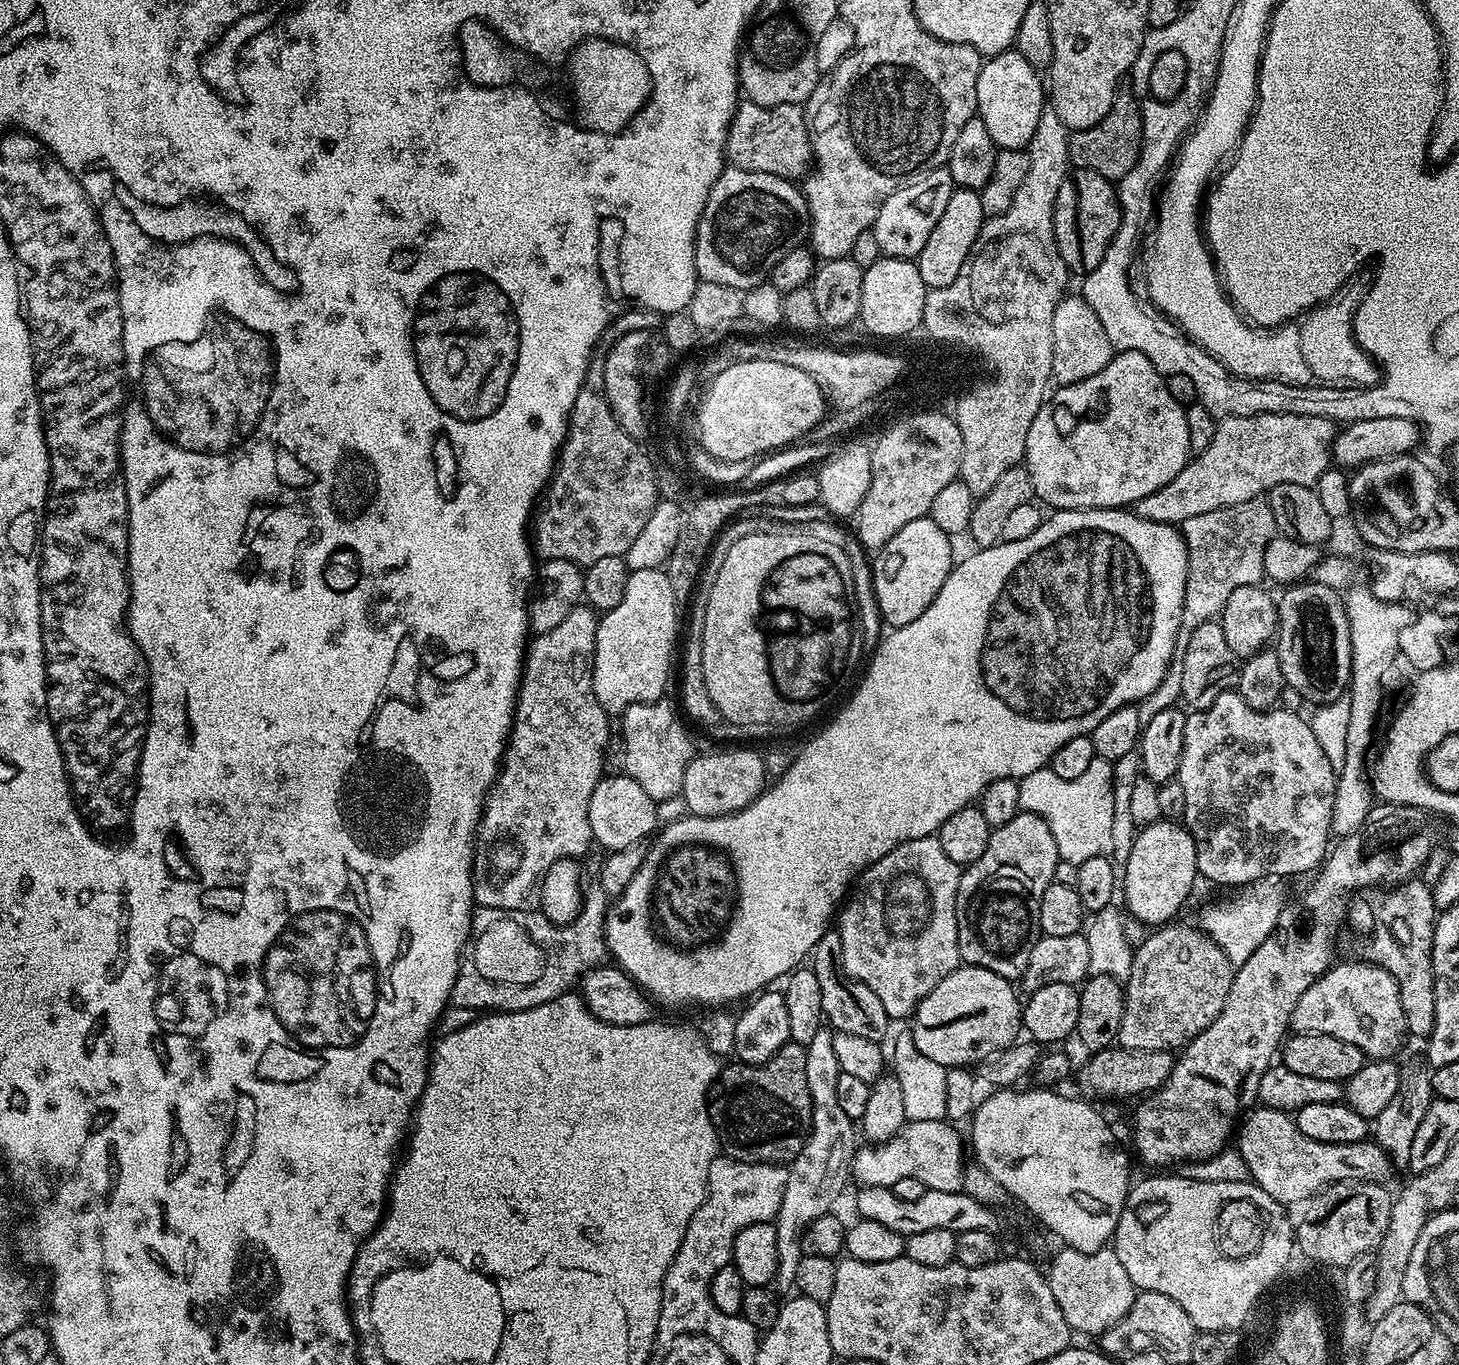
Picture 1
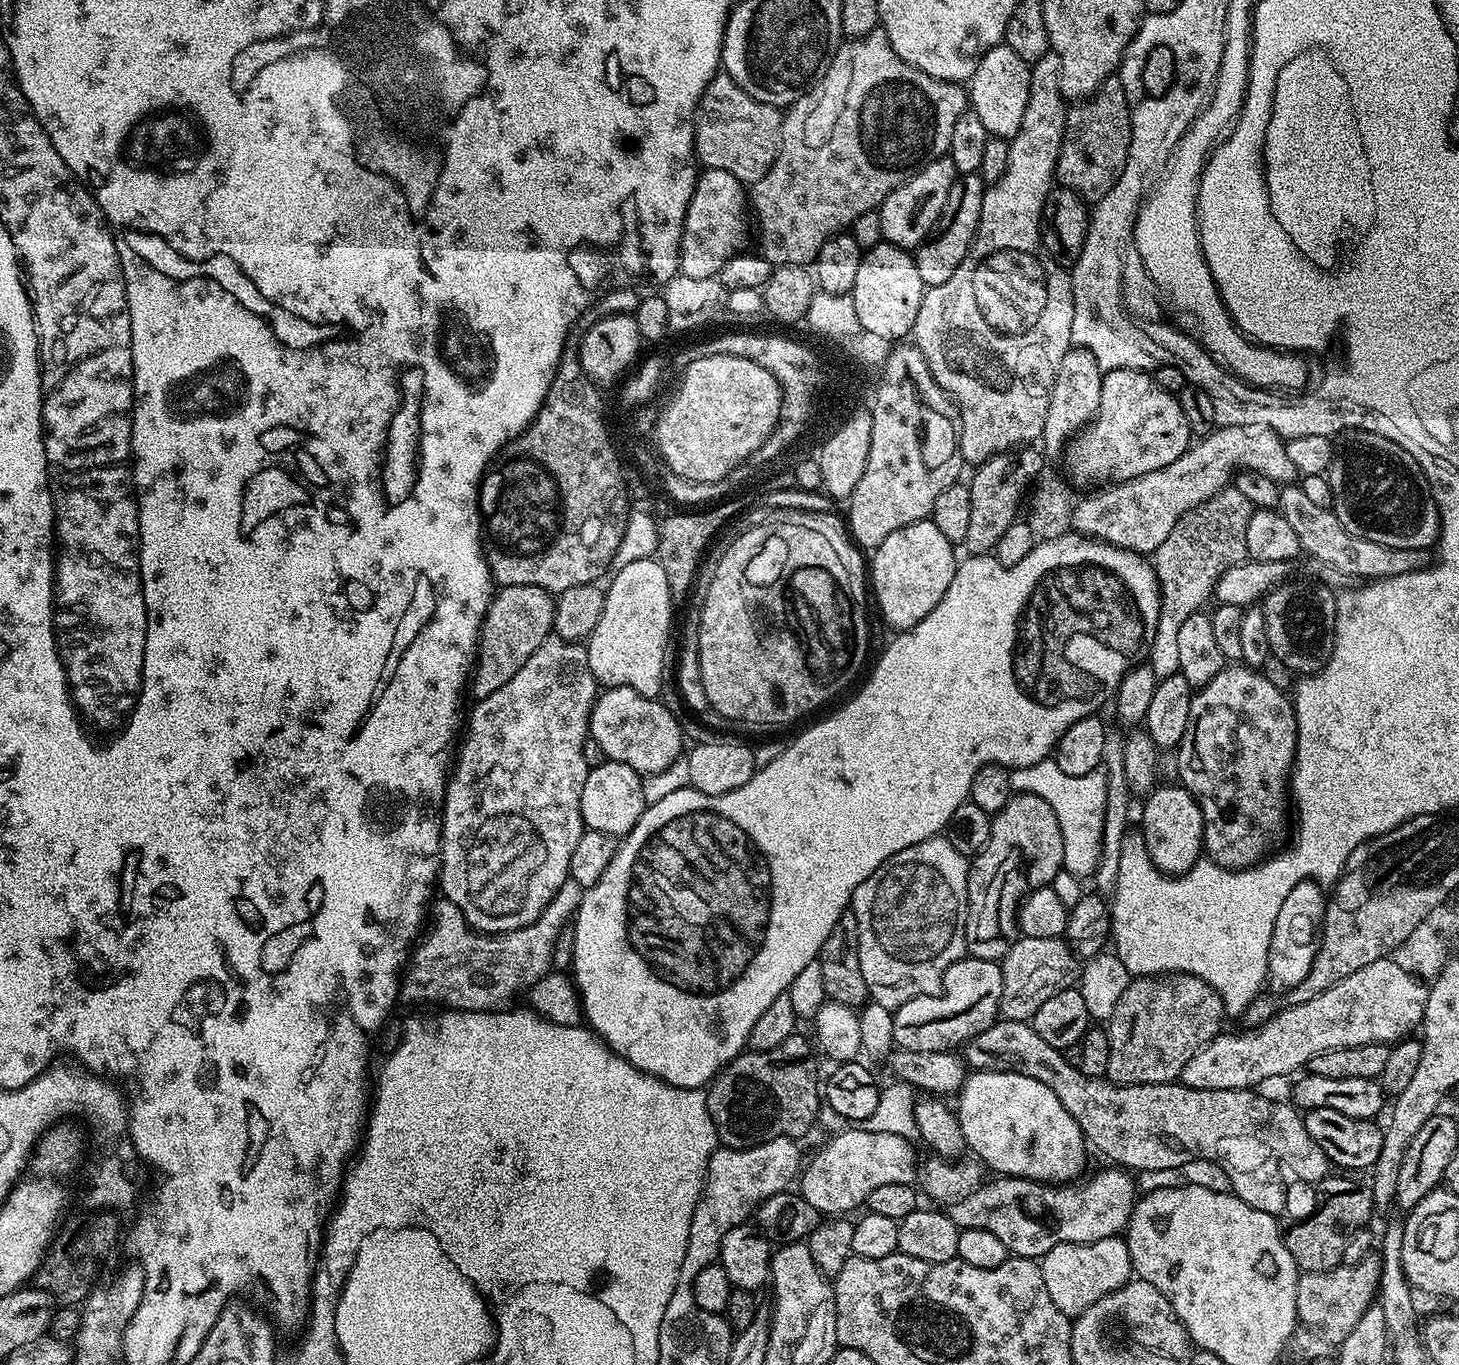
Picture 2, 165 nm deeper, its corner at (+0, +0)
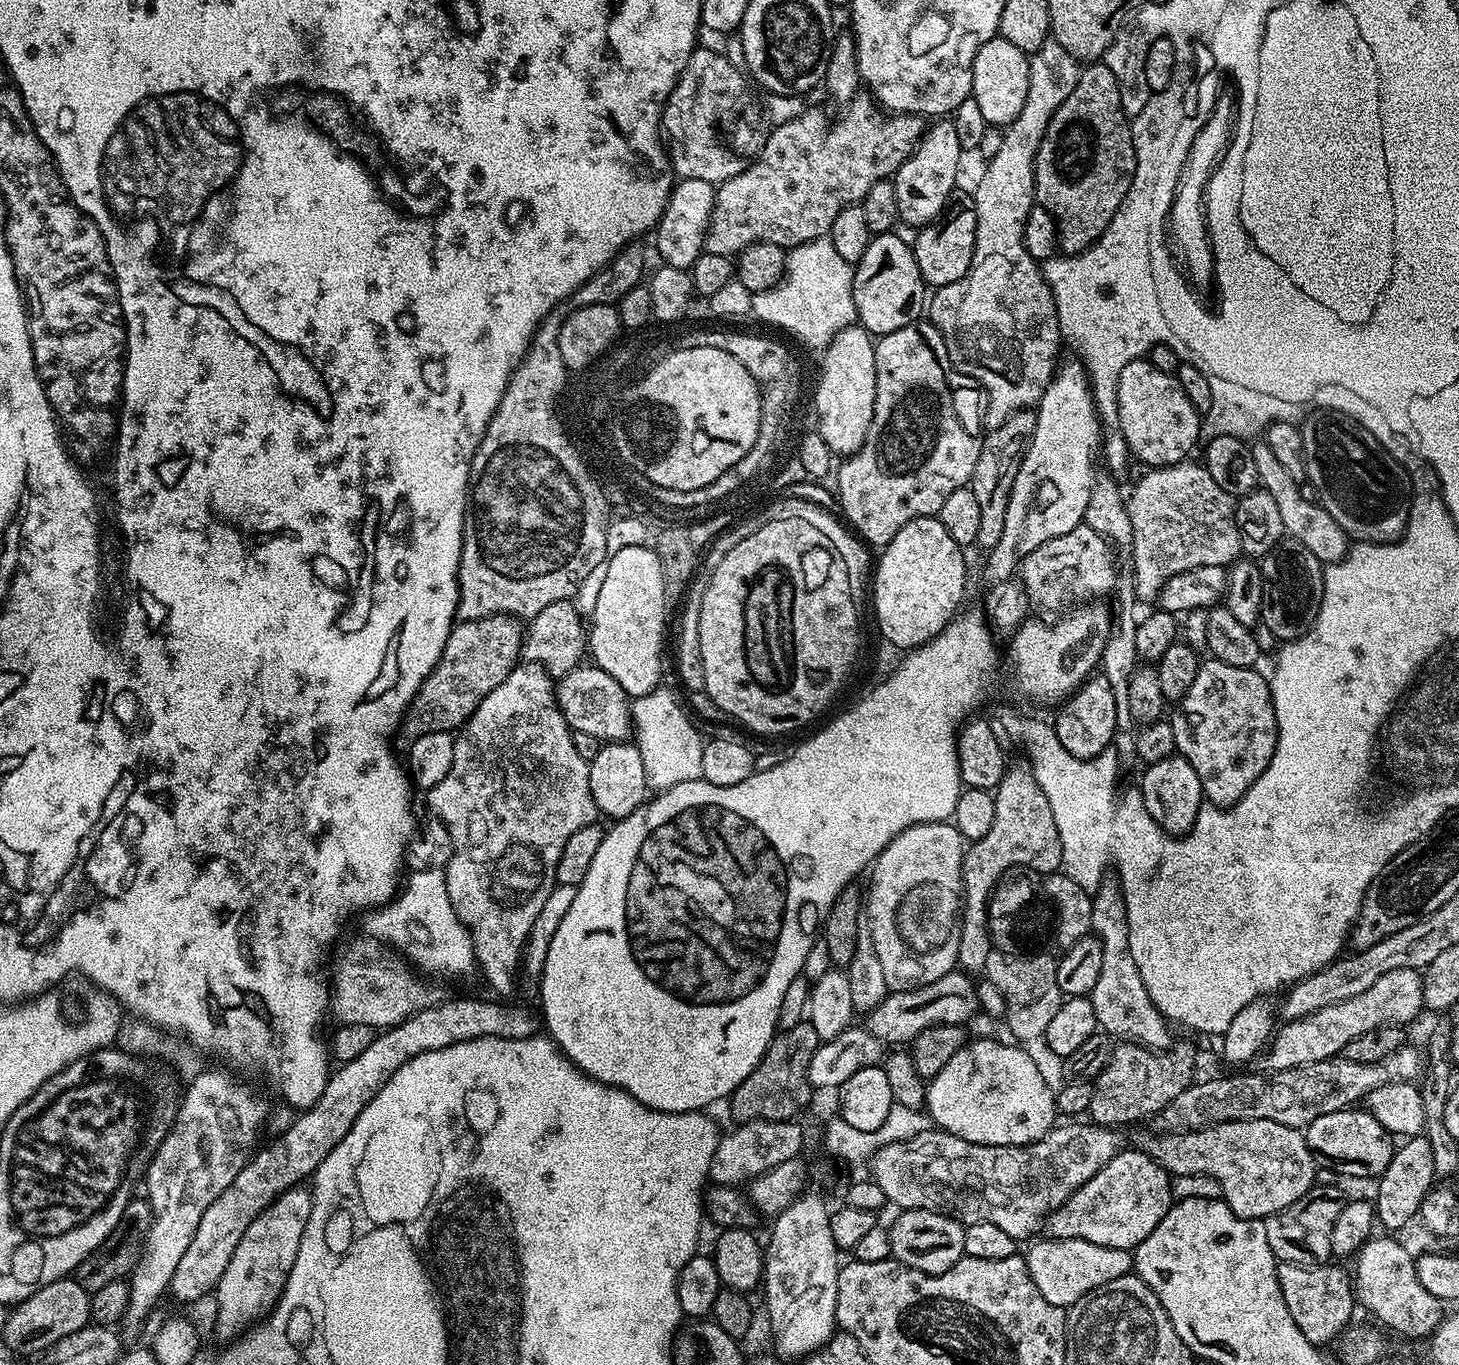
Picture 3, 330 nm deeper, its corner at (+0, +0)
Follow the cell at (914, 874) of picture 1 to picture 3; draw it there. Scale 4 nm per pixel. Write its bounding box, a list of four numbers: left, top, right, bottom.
[866,822,966,992]

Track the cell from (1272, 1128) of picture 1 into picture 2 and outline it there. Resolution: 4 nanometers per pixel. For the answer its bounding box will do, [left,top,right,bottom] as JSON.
[962,1019,1330,1214]

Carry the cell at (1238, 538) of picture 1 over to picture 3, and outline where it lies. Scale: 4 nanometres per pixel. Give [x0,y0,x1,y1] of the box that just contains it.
[1126,463,1241,601]

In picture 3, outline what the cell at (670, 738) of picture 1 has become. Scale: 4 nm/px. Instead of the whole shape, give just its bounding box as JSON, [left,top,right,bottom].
[556,666,633,742]

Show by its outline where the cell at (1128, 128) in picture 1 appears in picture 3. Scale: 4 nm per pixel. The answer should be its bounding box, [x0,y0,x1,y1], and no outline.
[1034,62,1135,256]

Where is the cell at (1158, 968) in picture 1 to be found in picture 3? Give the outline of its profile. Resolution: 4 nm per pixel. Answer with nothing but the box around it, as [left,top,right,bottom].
[1087,1042,1197,1126]

